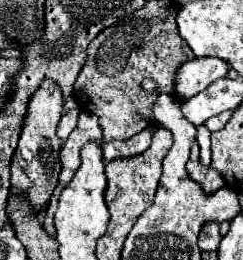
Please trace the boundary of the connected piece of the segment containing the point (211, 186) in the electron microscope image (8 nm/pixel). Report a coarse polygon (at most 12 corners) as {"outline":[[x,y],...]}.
{"outline":[[192,143],[186,163],[188,177],[212,195],[226,185],[216,169],[198,159],[198,143]]}

